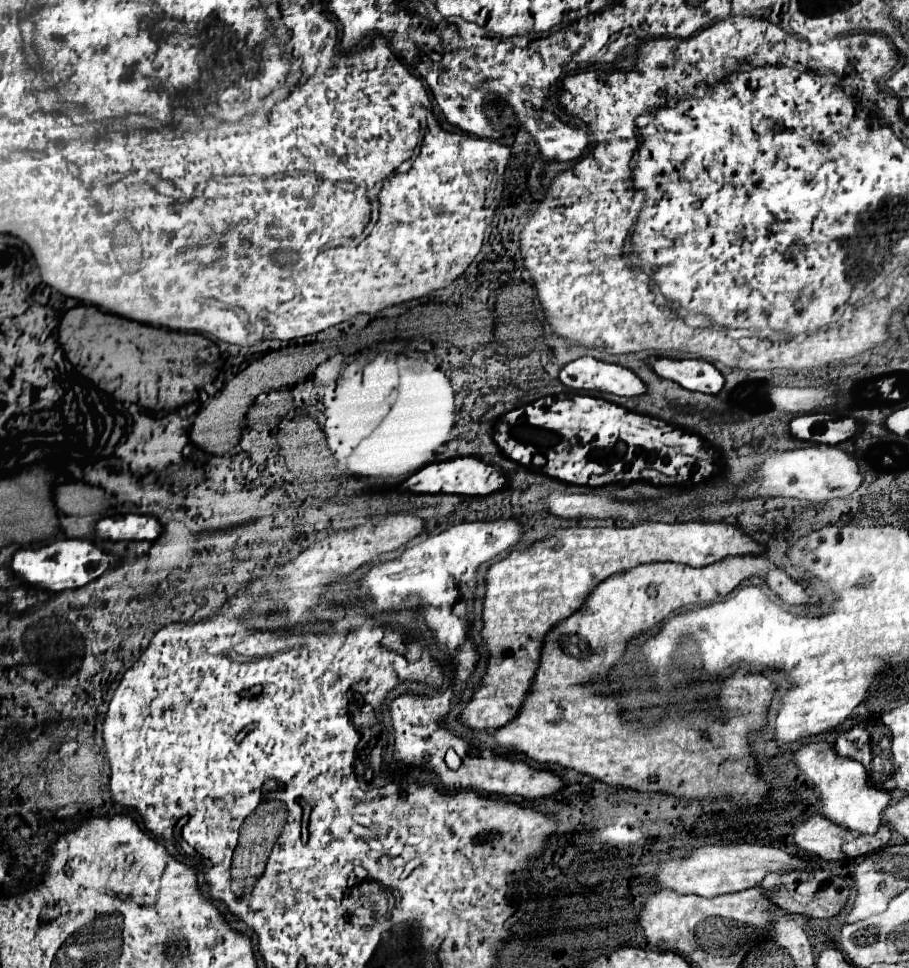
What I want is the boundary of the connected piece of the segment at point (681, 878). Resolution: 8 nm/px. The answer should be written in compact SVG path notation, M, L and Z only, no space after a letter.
M711 845L695 849L689 857L669 859L661 863L661 873L657 875L659 887L669 887L677 893L695 893L703 897L715 897L725 893L745 891L749 887L757 887L767 873L787 873L797 869L817 869L813 861L793 857L781 849L767 845Z

